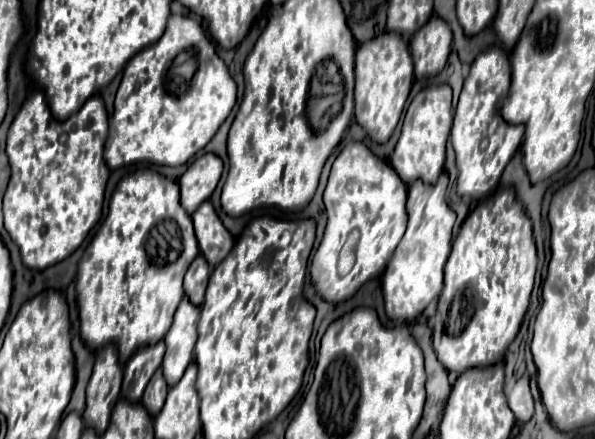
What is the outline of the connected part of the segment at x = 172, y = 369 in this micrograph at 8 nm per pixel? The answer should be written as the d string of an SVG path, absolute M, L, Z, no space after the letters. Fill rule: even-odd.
M184 296L174 314L174 322L172 322L168 334L164 336L166 354L164 354L162 370L164 370L164 378L166 378L168 386L174 386L182 378L186 366L194 358L194 344L198 338L198 334L196 334L198 318L200 318L200 308L194 306Z

